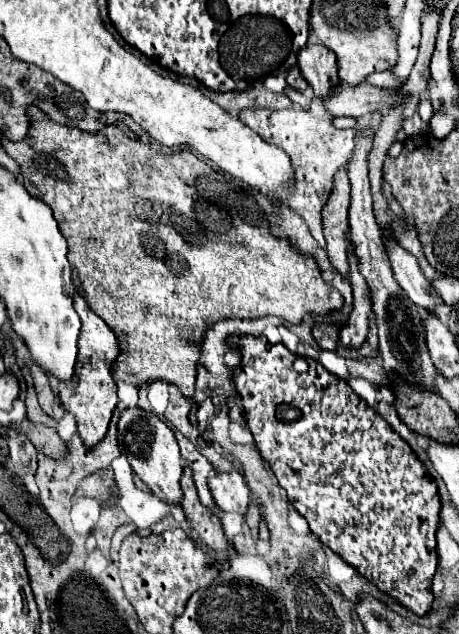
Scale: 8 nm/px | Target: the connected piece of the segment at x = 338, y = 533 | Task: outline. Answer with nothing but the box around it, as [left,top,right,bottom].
[232,337,440,615]

